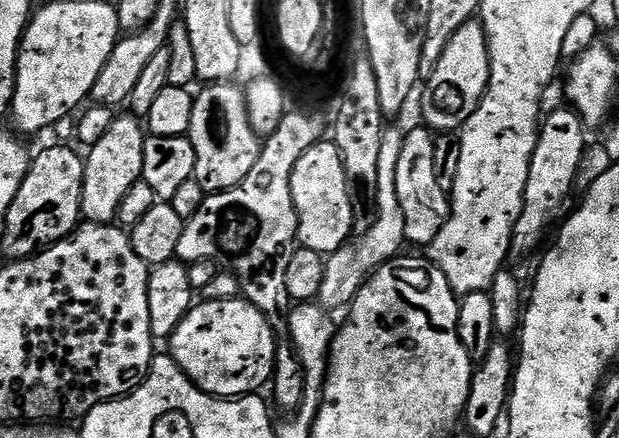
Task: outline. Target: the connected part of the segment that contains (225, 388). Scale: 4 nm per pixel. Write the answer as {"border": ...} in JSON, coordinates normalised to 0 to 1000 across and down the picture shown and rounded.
{"border":[[[396,683],[376,687],[326,687],[300,712],[297,728],[284,747],[284,756],[271,774],[273,813],[299,847],[300,858],[320,886],[346,906],[376,911],[410,902],[423,877],[435,872],[443,858],[446,822],[446,763],[414,699]]]}

